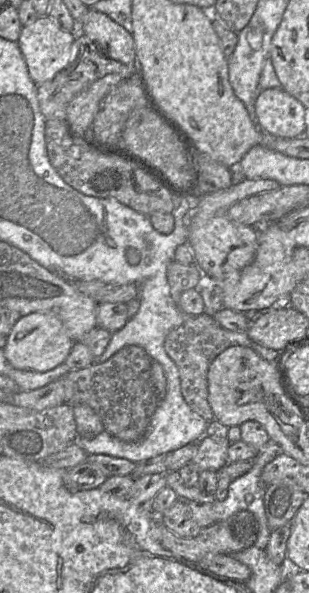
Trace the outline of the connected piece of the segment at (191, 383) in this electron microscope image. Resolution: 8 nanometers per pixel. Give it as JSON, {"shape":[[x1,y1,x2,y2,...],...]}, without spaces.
{"shape":[[186,315,186,320,172,330,164,341,164,348,177,365,181,393,189,408,208,422,214,420,213,411,208,401,208,369,212,361,231,346,223,329,214,318,201,315]]}

